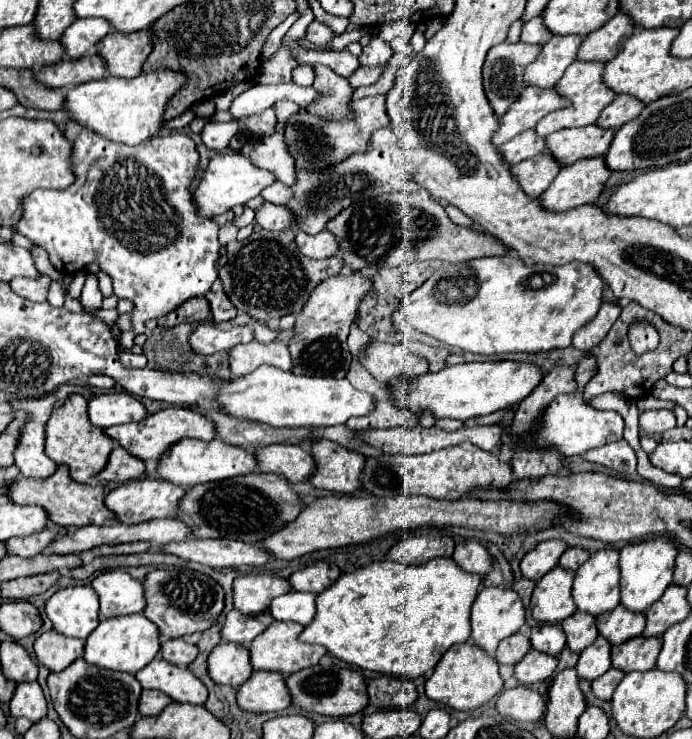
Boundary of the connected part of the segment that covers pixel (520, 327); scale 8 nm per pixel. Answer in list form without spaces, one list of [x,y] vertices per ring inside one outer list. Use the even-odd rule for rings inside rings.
[[[514,254],[466,260],[462,264],[444,264],[412,294],[404,296],[398,308],[392,312],[392,324],[400,330],[404,324],[436,338],[442,344],[474,352],[474,354],[508,354],[508,352],[548,352],[556,348],[568,348],[578,328],[590,322],[602,304],[602,278],[592,266],[582,262],[570,262],[564,266],[550,264],[524,264]],[[532,276],[542,278],[540,288],[530,288]]]

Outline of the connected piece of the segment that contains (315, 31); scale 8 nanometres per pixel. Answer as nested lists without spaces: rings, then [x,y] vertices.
[[[314,20],[314,22],[306,28],[306,38],[308,38],[310,42],[314,42],[320,50],[324,50],[324,48],[328,48],[330,40],[334,38],[334,34],[332,34],[332,30],[330,30],[328,26],[324,26],[324,24],[320,24],[320,22]]]

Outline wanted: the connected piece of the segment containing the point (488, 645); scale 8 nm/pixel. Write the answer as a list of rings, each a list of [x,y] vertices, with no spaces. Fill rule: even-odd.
[[[484,588],[472,606],[472,642],[488,654],[494,654],[500,640],[516,634],[524,622],[526,610],[522,598],[512,588]]]

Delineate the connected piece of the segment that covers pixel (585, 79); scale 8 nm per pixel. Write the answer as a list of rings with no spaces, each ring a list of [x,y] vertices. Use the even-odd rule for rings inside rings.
[[[572,62],[572,64],[566,68],[564,76],[554,84],[554,90],[556,90],[562,98],[568,100],[568,106],[558,108],[558,110],[550,112],[548,116],[544,116],[544,118],[536,124],[534,132],[536,132],[538,136],[546,138],[550,132],[558,132],[558,130],[562,130],[562,128],[578,128],[578,126],[590,126],[590,124],[594,124],[594,122],[598,120],[600,112],[602,112],[602,110],[614,100],[614,96],[616,96],[610,88],[606,88],[606,86],[602,84],[602,68],[604,68],[604,64],[596,64],[596,62]]]

